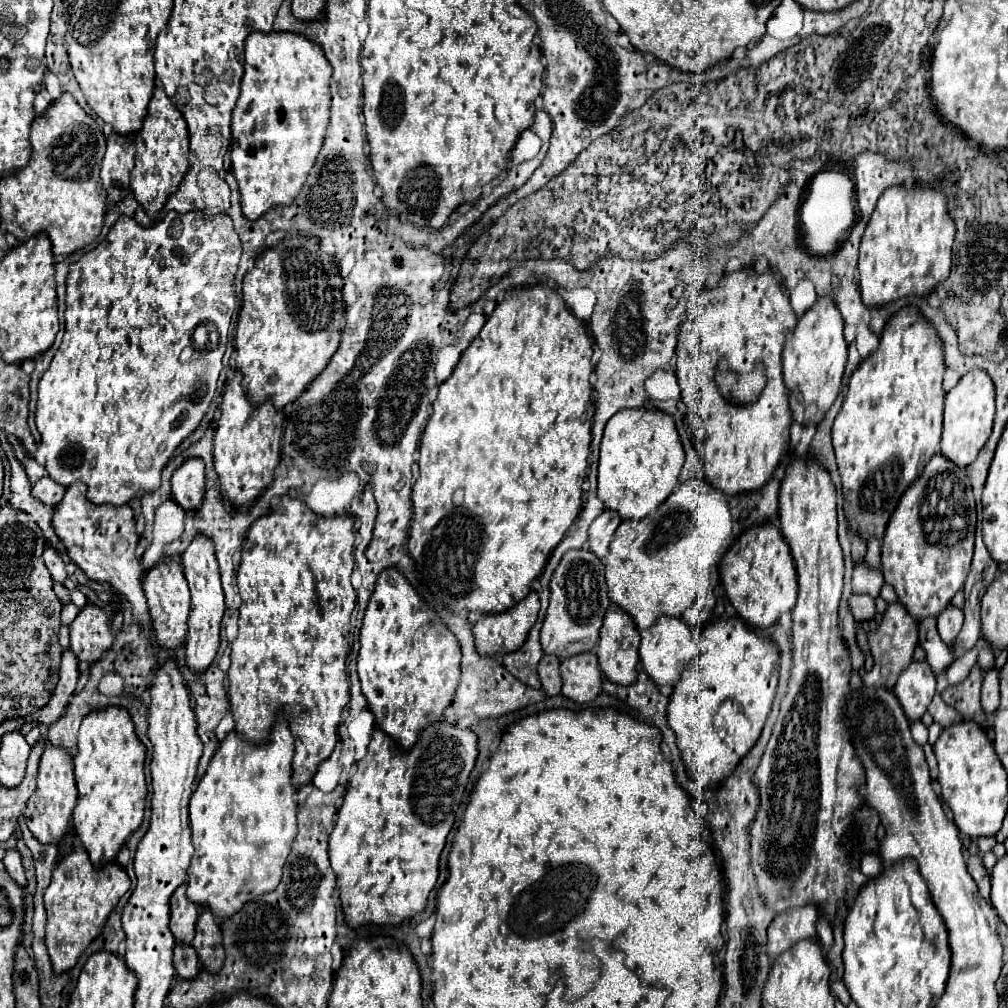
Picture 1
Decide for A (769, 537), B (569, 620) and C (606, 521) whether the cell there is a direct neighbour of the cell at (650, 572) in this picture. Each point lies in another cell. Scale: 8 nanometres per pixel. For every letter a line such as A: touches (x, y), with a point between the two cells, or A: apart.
A: touches (722, 557)
B: touches (605, 583)
C: touches (611, 539)

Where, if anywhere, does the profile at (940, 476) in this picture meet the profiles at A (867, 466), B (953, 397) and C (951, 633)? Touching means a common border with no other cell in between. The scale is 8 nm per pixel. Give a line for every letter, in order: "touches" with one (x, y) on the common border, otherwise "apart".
A: touches (903, 493)
B: touches (950, 460)
C: touches (942, 611)

